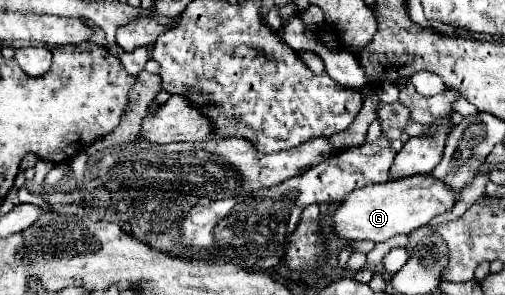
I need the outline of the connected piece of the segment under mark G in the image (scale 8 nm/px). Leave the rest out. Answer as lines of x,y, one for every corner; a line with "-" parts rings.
430,173
404,177
382,185
368,185
364,189
352,191
342,201
332,217
332,225
336,235
348,241
388,241
394,235
410,233
418,227
424,227
436,215
448,213
456,205
458,195
460,191
452,191
450,185
442,185
442,181
438,181

